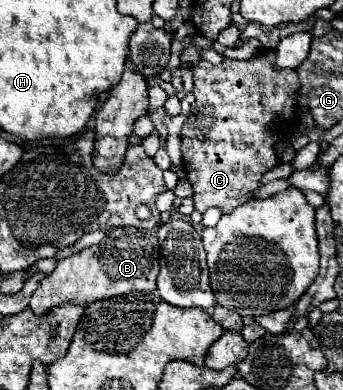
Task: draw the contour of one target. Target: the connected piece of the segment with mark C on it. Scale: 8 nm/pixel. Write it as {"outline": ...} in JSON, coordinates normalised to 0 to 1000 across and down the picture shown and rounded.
{"outline":[[[770,128],[764,138],[729,154],[653,154],[647,164],[624,169],[601,154],[560,164],[566,190],[566,246],[571,262],[554,282],[542,318],[531,323],[531,415],[542,451],[566,482],[566,533],[577,544],[601,544],[612,528],[647,533],[647,544],[676,544],[688,528],[711,523],[735,487],[758,477],[758,451],[810,426],[810,405],[799,395],[799,369],[810,364],[805,338],[787,328],[799,308],[851,308],[863,256],[845,251],[869,236],[875,210],[869,190],[840,174],[805,169],[799,128]]]}

